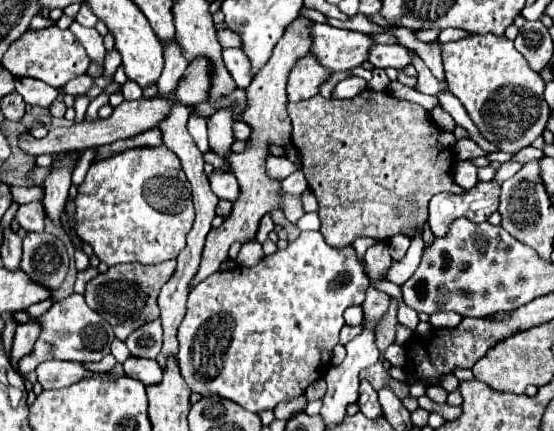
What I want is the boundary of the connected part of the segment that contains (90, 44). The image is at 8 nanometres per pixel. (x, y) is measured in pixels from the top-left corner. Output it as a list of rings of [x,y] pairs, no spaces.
[[[74,22],[74,24],[70,26],[70,30],[76,34],[76,38],[78,38],[78,40],[82,42],[82,46],[86,48],[90,60],[102,64],[102,62],[104,62],[104,54],[106,54],[106,52],[104,52],[104,44],[102,44],[102,36],[100,36],[94,28],[84,28],[84,26],[80,26],[78,22]]]

